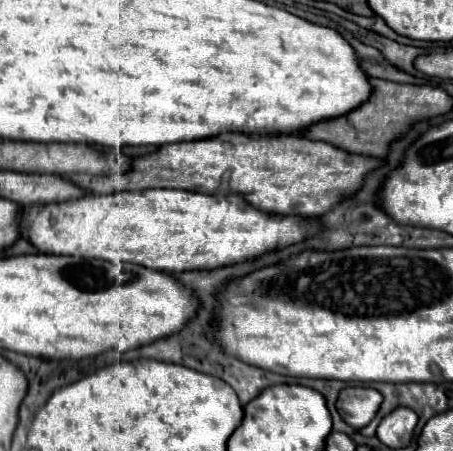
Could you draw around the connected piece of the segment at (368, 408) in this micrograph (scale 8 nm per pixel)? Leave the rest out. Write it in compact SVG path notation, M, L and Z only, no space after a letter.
M349 387L339 393L337 399L337 411L341 419L351 425L353 429L363 429L377 413L381 395L375 389L369 387Z

